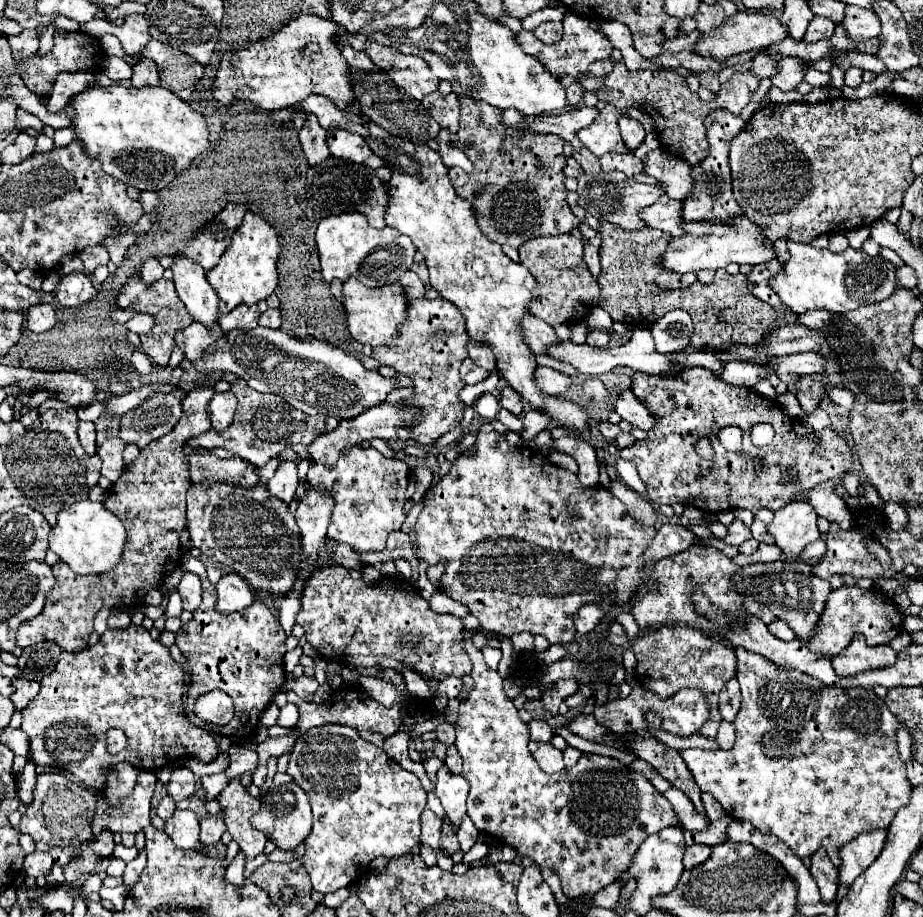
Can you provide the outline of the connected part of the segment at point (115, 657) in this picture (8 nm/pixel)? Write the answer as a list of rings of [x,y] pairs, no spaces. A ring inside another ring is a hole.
[[[130,624],[124,630],[106,630],[98,644],[80,652],[64,652],[56,668],[42,678],[38,696],[21,711],[20,728],[30,736],[32,760],[40,766],[64,768],[92,790],[104,788],[106,768],[118,762],[128,762],[134,768],[148,772],[158,772],[180,756],[198,756],[202,762],[212,762],[218,756],[216,738],[208,730],[190,724],[182,712],[186,678],[182,664],[170,656],[170,650],[164,644],[152,640],[144,626]],[[108,728],[120,728],[128,736],[126,750],[116,756],[110,756],[106,750]]]

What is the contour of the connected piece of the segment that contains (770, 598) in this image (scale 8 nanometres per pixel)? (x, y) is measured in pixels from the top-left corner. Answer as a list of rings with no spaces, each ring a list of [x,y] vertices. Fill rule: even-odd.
[[[798,560],[798,562],[768,562],[768,564],[752,564],[744,566],[736,576],[738,592],[752,596],[756,602],[766,604],[780,620],[784,620],[800,640],[812,640],[816,634],[816,626],[820,622],[820,616],[824,612],[826,600],[832,594],[832,586],[828,580],[816,578],[810,566],[810,560]]]

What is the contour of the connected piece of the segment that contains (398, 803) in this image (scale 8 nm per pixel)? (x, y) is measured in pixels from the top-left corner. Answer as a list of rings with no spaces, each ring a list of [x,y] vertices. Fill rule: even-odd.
[[[322,724],[298,736],[288,762],[288,774],[308,792],[314,824],[306,836],[306,854],[302,864],[310,874],[312,888],[322,894],[336,892],[356,882],[366,866],[378,856],[402,856],[420,842],[420,814],[426,810],[426,790],[416,774],[390,760],[384,750],[362,740],[356,730],[342,724]]]

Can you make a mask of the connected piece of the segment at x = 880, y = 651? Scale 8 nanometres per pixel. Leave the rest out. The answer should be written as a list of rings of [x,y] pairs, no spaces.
[[[856,634],[848,648],[832,658],[832,666],[838,676],[854,676],[864,670],[892,666],[896,652],[890,646],[868,646],[864,636]]]

